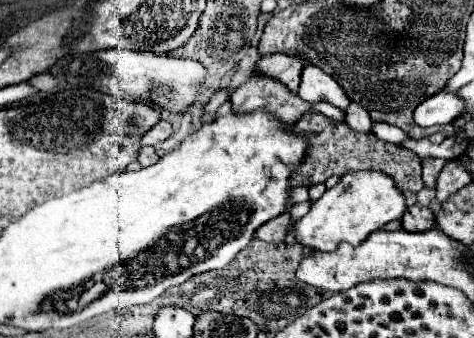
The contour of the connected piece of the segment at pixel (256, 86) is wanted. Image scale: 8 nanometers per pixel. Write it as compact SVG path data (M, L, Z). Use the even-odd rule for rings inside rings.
M249 77L249 81L231 95L231 105L237 115L263 111L285 125L293 125L299 115L311 109L307 101L267 77Z

